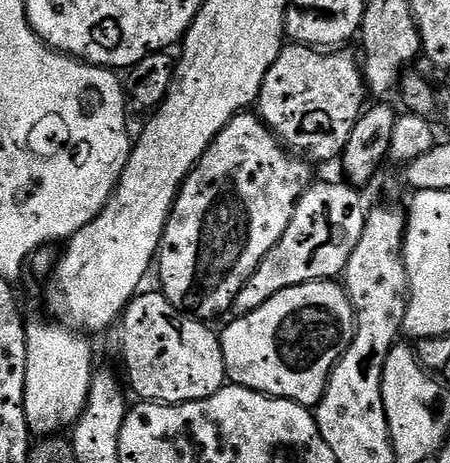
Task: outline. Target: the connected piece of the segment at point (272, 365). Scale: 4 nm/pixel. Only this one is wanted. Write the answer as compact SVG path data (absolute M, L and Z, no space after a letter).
M335 281L281 289L253 313L232 320L221 331L228 380L236 387L288 399L308 409L318 407L331 370L355 335L355 308L346 290Z

